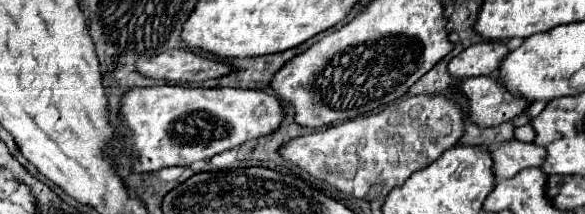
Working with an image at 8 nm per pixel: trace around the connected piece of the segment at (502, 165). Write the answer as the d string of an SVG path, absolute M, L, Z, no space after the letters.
M511 139L491 149L489 155L493 159L495 179L509 179L525 167L539 167L547 153L543 151L543 147L535 143L523 143L523 141Z

